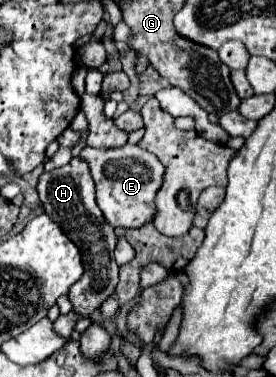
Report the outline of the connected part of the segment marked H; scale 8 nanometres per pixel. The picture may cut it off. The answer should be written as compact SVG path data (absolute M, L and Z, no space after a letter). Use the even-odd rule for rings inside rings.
M74 157L68 165L54 169L50 173L42 173L36 189L40 193L44 211L52 217L52 221L60 225L66 237L70 237L70 241L80 249L84 275L70 287L68 299L72 301L76 313L90 315L108 299L108 295L114 291L118 283L118 265L114 261L116 233L96 205L94 181L90 177L90 169L82 159Z

